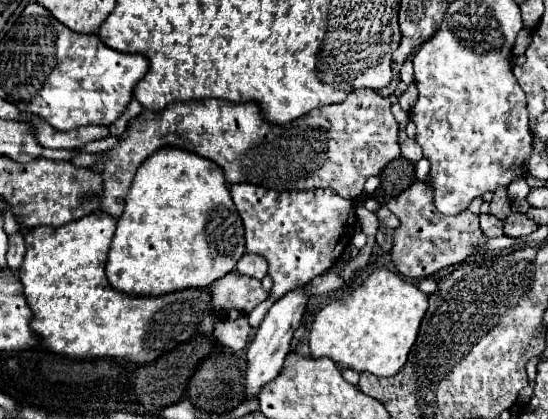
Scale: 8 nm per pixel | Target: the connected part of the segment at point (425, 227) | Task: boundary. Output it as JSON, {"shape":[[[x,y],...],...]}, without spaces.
{"shape":[[[430,181],[414,183],[398,197],[392,197],[386,207],[400,221],[400,225],[392,233],[392,263],[404,277],[410,279],[426,279],[440,269],[460,265],[470,255],[480,253],[480,249],[488,241],[488,237],[480,229],[478,215],[474,215],[472,211],[466,209],[454,217],[446,217],[440,211],[434,211],[434,191],[430,191]]]}

